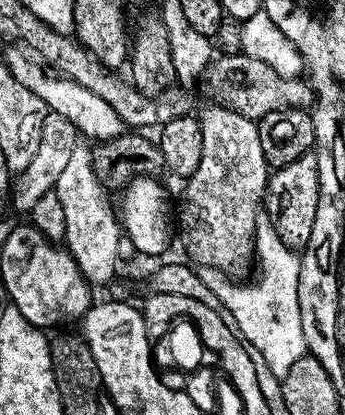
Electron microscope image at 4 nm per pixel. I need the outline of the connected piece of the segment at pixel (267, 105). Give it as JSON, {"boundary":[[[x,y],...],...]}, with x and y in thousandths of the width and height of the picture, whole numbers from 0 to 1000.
{"boundary":[[[707,128],[684,130],[652,133],[643,142],[638,135],[600,171],[609,224],[632,229],[641,236],[632,241],[681,272],[751,292],[774,272],[797,272],[835,258],[884,263],[910,246],[913,222],[881,188],[826,190],[786,157]]]}

